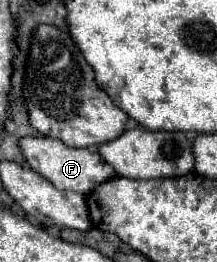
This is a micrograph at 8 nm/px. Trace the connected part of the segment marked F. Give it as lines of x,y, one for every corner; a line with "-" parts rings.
26,136
18,140
18,146
24,154
24,160
32,170
36,170
40,176
44,176
48,182
54,184
56,190
74,190
80,194
92,192
96,184
102,184
104,180
110,180
116,176
114,168
106,164
96,150
82,150
82,148
68,148
66,144
44,138
44,136

